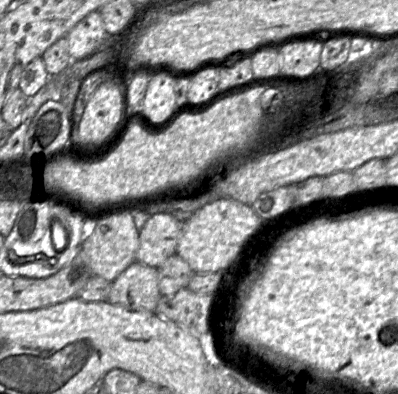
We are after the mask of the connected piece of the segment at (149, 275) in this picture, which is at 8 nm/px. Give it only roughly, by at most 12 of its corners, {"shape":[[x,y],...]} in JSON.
{"shape":[[135,261],[112,282],[108,301],[156,313],[158,269]]}

